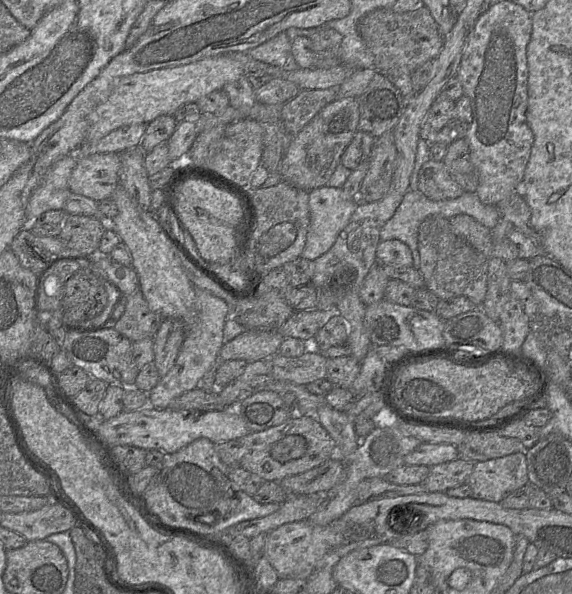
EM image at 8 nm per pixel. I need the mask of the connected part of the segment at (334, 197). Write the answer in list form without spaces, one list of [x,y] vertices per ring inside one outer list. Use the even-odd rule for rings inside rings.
[[[329,186],[313,189],[308,195],[310,224],[301,256],[314,261],[332,247],[358,202],[345,199],[341,188]]]

